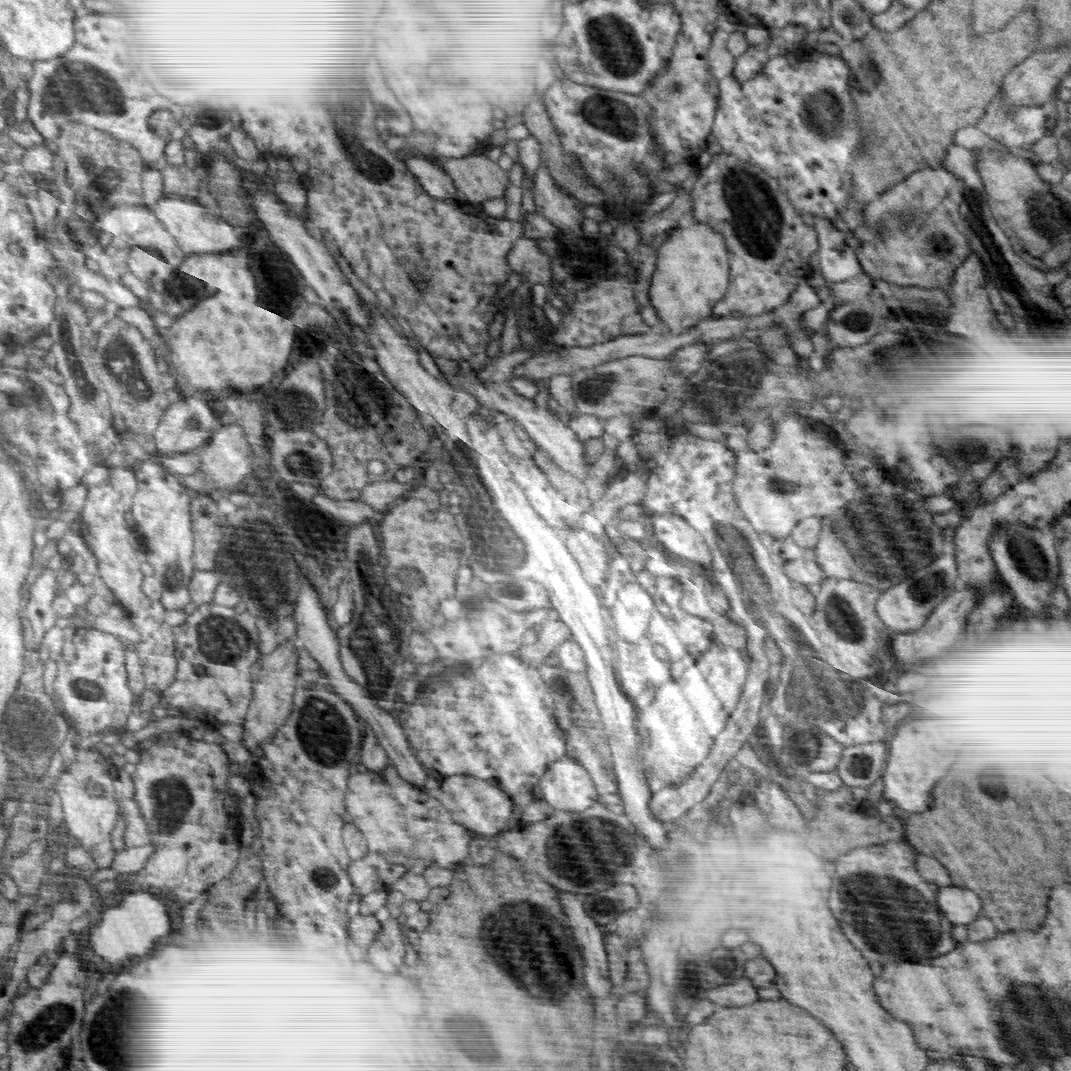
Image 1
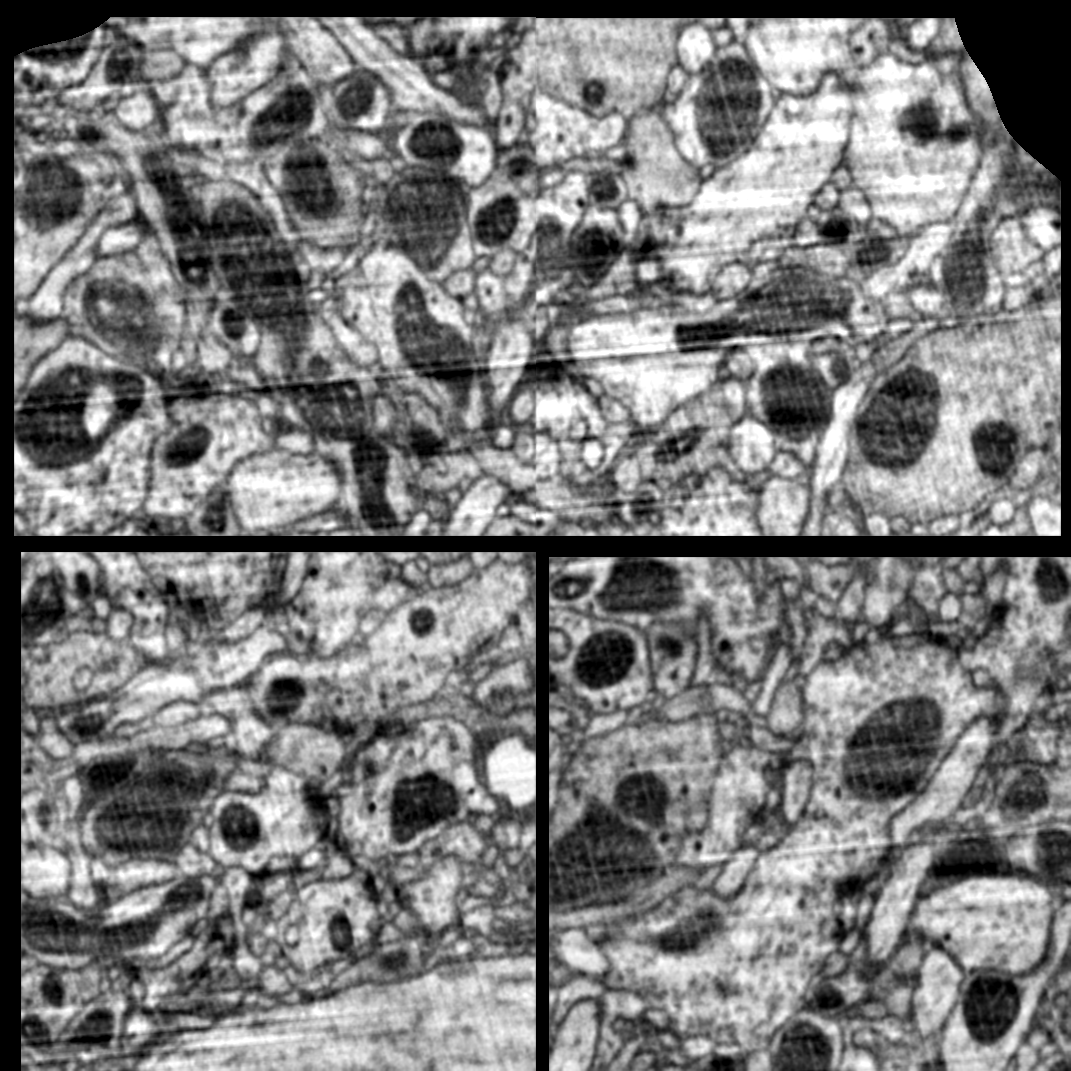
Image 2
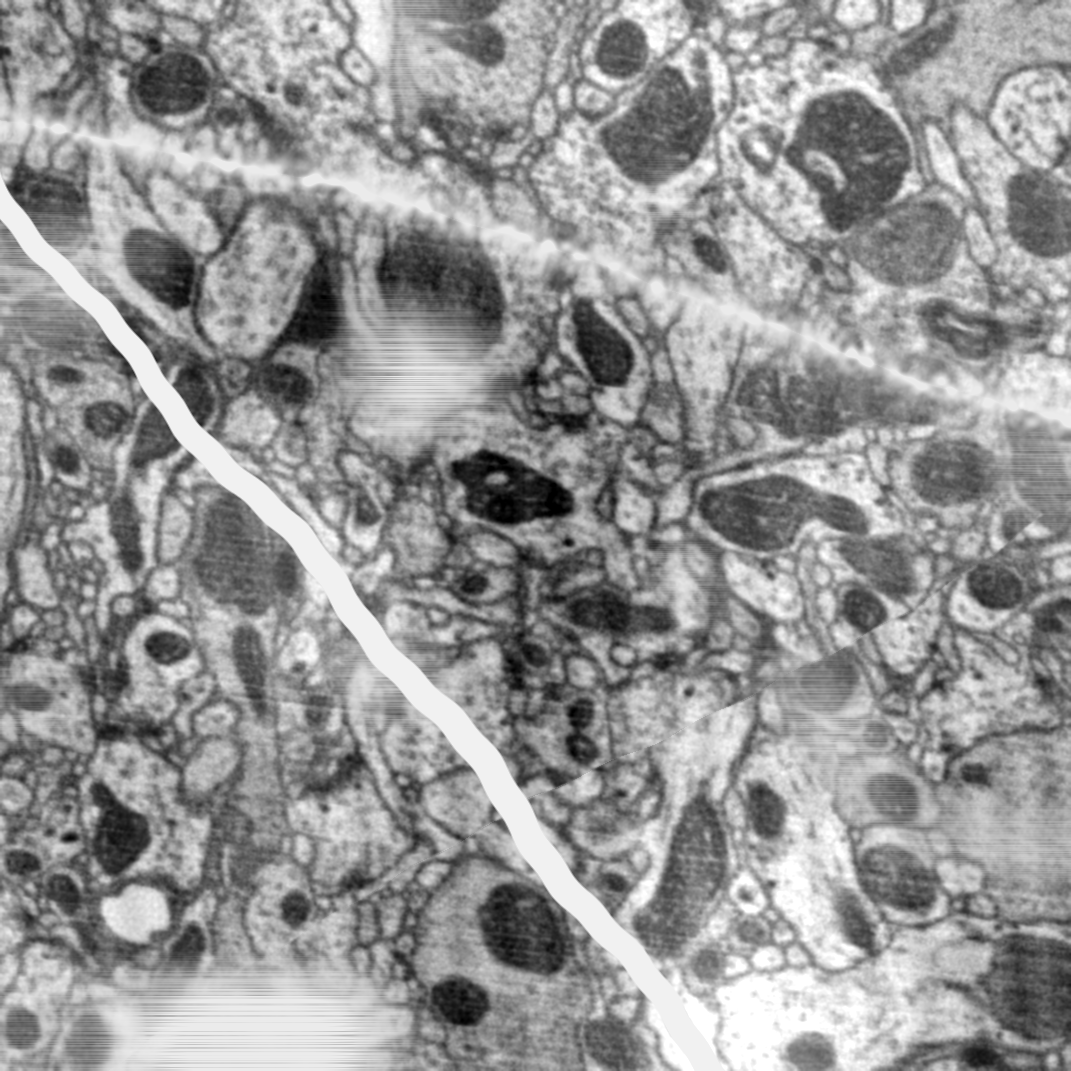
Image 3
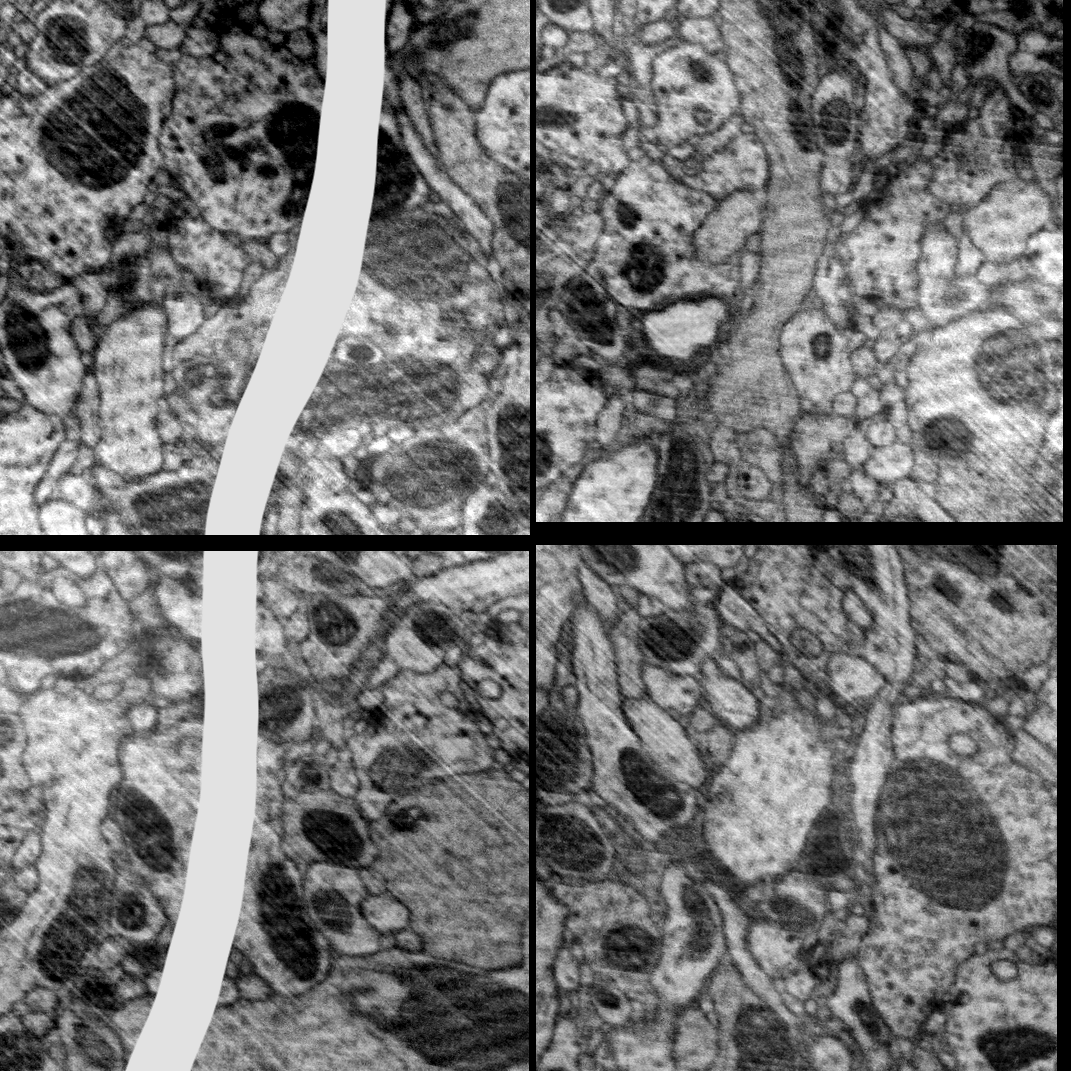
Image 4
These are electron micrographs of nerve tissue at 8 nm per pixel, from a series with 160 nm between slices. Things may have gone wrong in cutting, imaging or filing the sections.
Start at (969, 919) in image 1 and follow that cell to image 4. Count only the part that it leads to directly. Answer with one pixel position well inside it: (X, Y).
(385, 915)

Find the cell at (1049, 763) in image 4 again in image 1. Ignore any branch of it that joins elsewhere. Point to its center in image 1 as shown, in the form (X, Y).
(478, 177)

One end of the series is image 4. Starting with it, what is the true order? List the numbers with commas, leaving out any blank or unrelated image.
4, 3, 2, 1

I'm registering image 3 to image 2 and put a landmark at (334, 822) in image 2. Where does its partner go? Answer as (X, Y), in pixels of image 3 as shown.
(141, 738)

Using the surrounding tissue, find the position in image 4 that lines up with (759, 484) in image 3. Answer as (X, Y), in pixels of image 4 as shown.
(183, 481)

